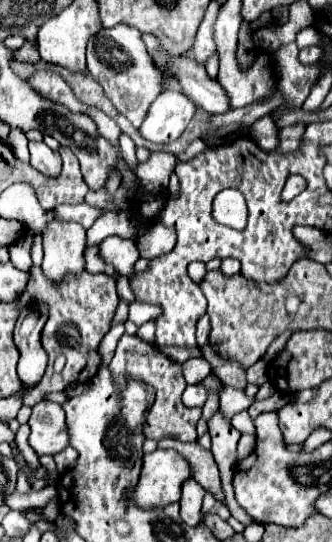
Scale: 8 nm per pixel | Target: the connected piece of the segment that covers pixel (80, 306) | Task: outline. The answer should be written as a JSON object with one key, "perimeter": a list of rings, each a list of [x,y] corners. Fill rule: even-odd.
{"perimeter":[[[32,266],[28,270],[30,280],[24,292],[24,300],[42,300],[50,308],[50,318],[42,330],[42,346],[48,354],[48,368],[44,378],[34,386],[34,390],[28,390],[24,396],[24,404],[34,406],[42,400],[46,392],[62,392],[74,382],[88,382],[92,376],[96,376],[98,366],[100,366],[100,354],[98,346],[106,332],[110,330],[116,306],[118,306],[118,294],[116,294],[116,280],[106,276],[106,274],[74,274],[66,276],[62,284],[54,284],[48,278],[44,278],[40,266]],[[58,354],[66,356],[66,366],[60,374],[52,370],[52,364]]]}

